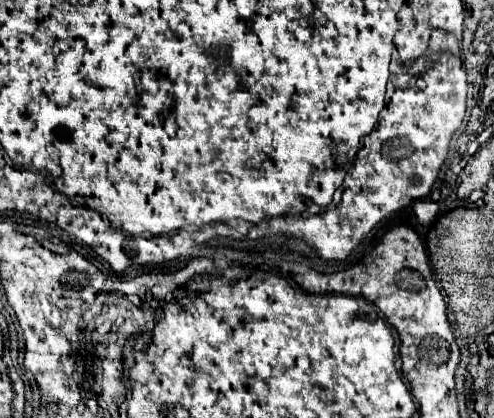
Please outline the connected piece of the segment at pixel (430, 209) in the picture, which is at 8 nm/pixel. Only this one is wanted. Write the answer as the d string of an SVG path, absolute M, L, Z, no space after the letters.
M415 202L413 212L421 226L429 226L435 222L435 218L439 214L439 206L435 202Z

